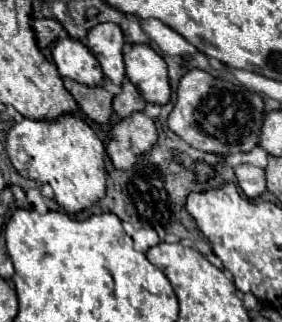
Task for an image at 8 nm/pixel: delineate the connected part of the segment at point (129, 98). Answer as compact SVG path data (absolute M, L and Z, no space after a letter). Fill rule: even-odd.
M124 82L122 92L112 100L112 108L118 114L118 118L128 118L130 114L144 110L144 106L146 106L144 98L138 94L136 86L130 82Z

